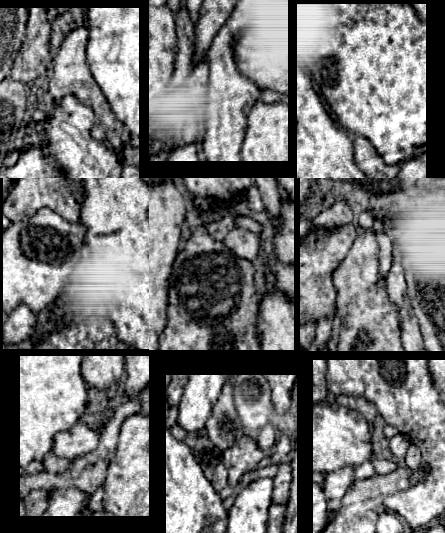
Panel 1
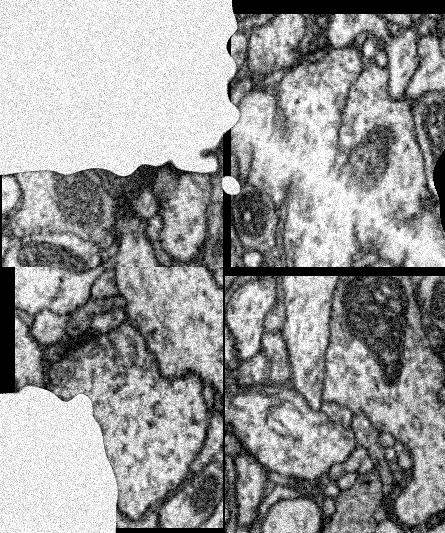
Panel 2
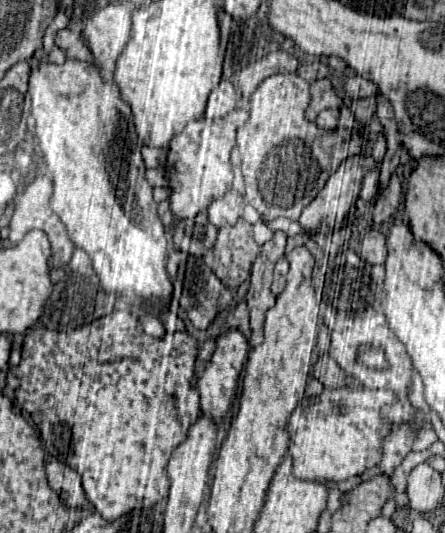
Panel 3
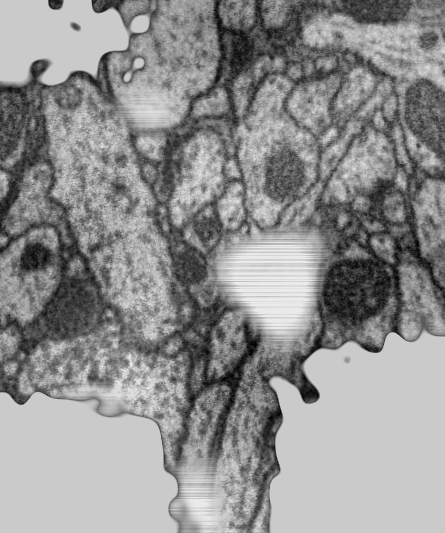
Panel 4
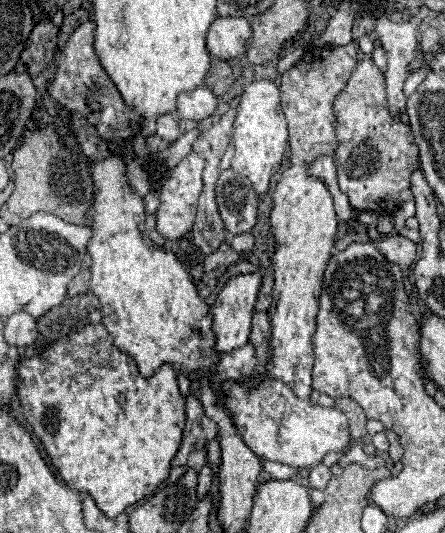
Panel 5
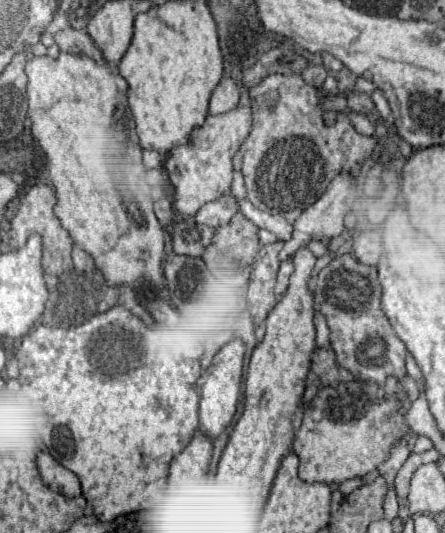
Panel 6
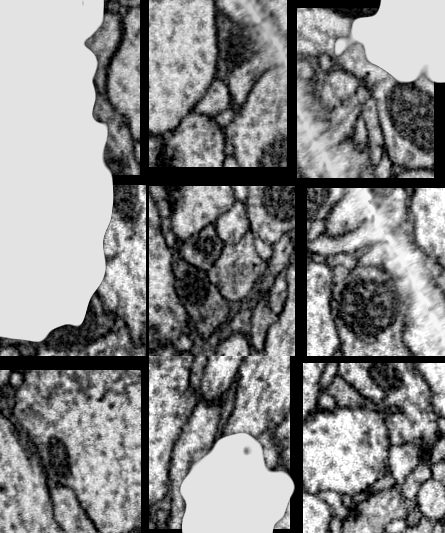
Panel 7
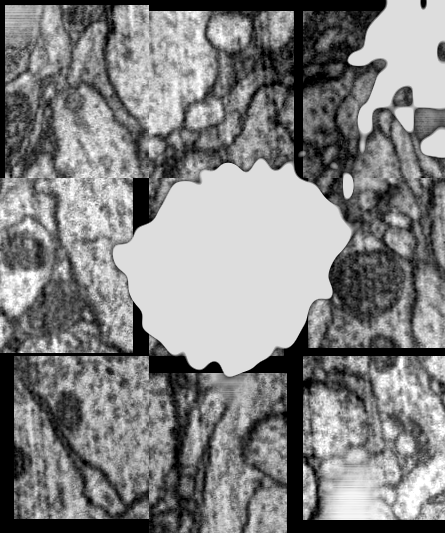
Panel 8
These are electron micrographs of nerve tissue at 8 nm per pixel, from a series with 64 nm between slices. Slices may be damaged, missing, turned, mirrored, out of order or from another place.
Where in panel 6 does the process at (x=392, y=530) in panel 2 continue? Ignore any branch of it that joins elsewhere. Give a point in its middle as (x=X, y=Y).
(x=381, y=532)

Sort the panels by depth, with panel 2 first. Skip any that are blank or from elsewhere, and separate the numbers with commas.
2, 5, 1, 8, 4, 7, 3, 6

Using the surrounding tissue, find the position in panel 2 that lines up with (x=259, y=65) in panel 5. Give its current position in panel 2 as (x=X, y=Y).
(x=258, y=74)

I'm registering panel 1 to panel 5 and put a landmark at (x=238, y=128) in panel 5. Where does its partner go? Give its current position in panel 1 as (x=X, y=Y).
(x=109, y=466)

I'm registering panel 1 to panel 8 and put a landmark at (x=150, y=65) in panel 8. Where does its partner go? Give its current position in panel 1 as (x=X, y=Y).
(x=24, y=392)

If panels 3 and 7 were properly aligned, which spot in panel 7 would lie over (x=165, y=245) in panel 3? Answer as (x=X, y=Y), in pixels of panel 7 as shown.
(x=168, y=261)

